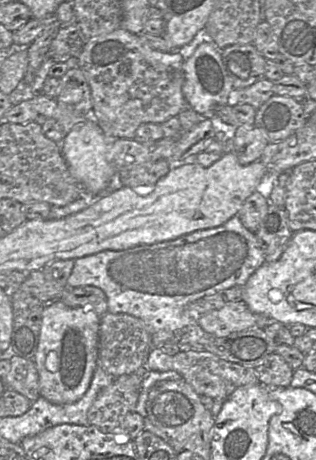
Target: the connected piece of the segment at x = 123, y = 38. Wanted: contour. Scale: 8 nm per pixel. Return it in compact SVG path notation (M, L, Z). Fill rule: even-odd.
M123 28L91 38L78 58L78 67L83 71L90 85L93 101L92 116L104 134L109 138L134 139L136 130L141 124L162 124L171 117L178 116L186 102L182 93L184 62L185 59L178 51L165 53L154 50L140 35Z

